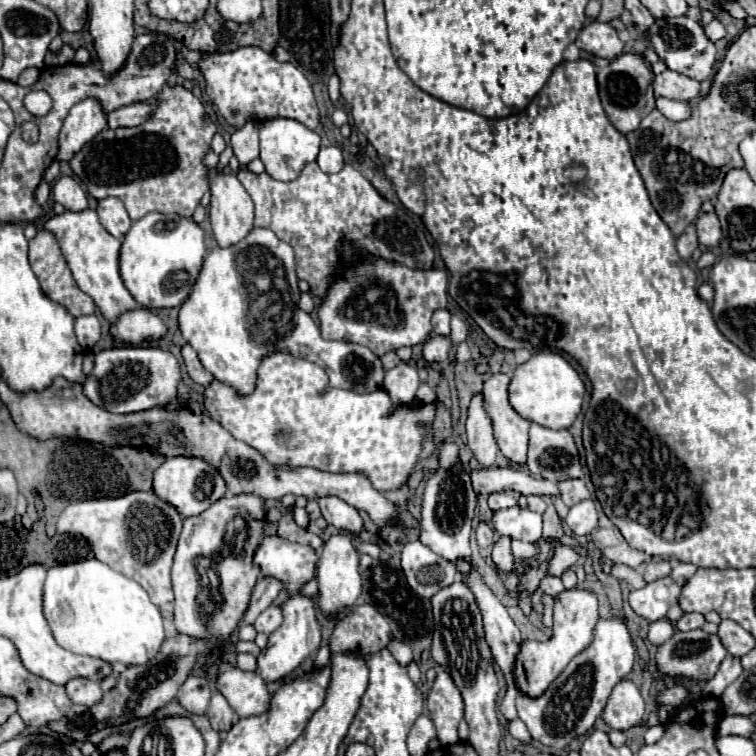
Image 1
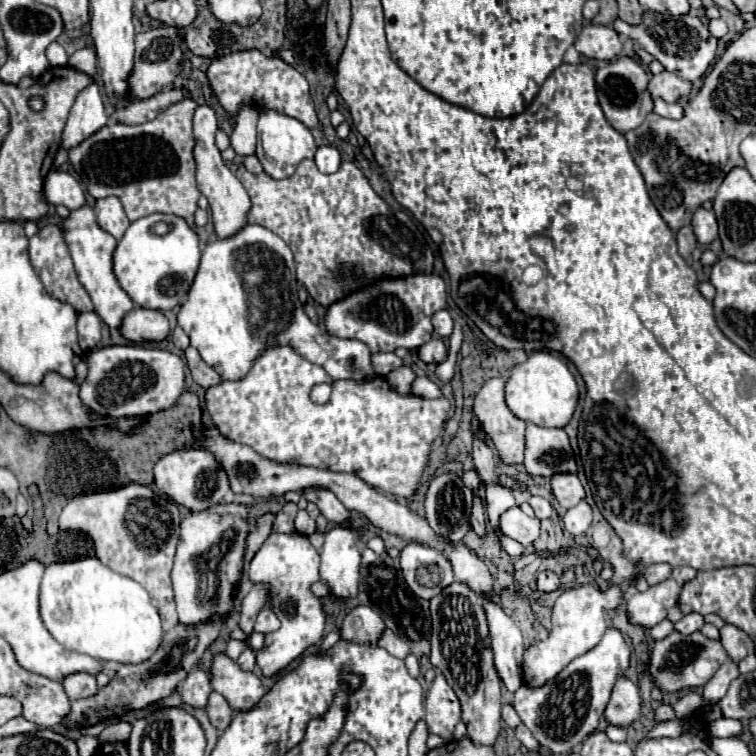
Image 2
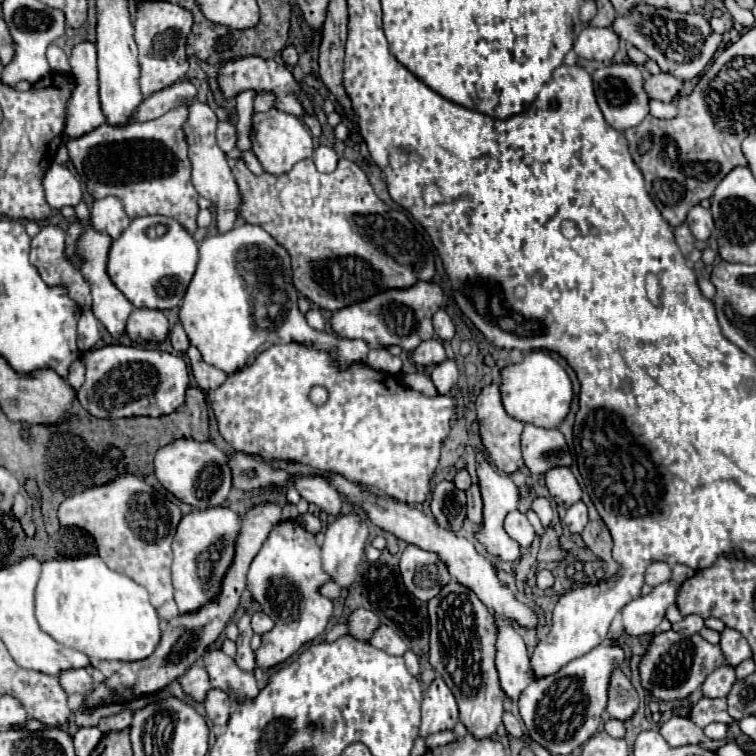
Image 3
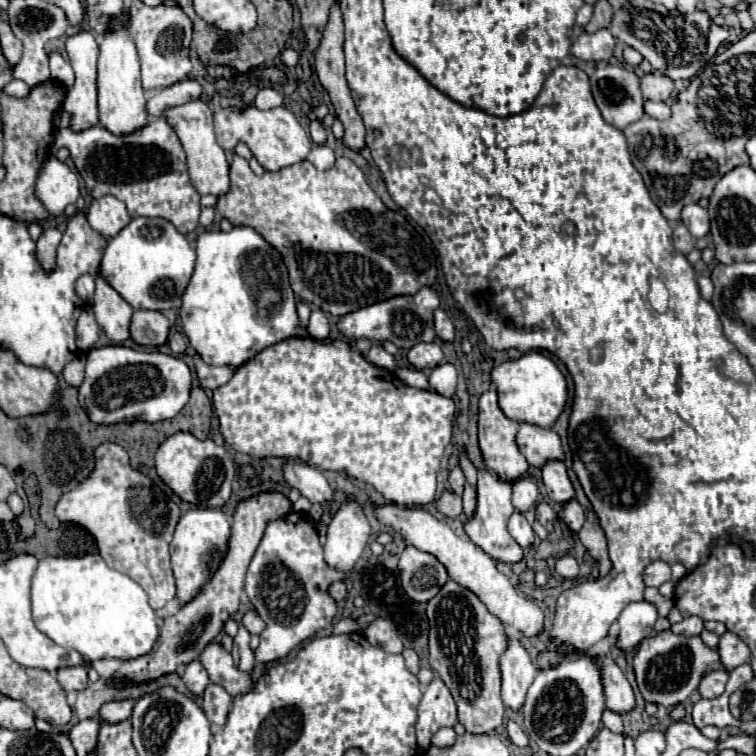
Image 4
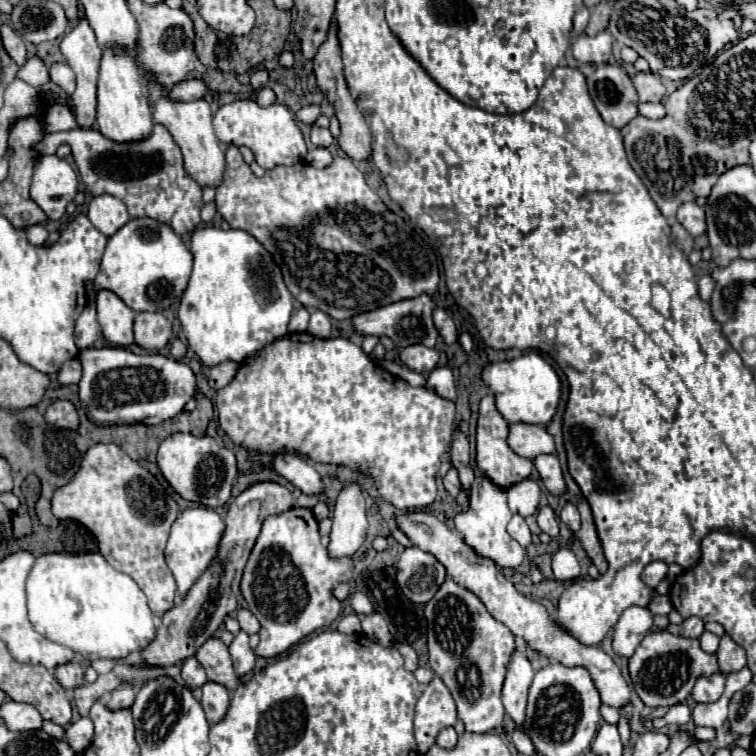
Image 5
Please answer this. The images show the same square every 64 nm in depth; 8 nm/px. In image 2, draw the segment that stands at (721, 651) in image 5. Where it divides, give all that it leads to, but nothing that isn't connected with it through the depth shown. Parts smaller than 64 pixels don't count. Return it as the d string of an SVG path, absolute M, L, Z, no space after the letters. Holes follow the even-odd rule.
M724 624L724 628L720 630L720 642L732 662L740 662L742 658L754 652L754 644L748 634L732 624Z

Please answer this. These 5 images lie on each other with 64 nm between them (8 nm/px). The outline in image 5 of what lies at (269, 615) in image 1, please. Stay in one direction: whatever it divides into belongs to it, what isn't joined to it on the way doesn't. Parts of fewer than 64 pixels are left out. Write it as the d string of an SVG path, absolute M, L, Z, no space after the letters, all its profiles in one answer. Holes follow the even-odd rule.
M238 610L238 622L240 622L240 630L244 630L246 634L256 634L260 630L260 624L256 620L256 616L250 610Z

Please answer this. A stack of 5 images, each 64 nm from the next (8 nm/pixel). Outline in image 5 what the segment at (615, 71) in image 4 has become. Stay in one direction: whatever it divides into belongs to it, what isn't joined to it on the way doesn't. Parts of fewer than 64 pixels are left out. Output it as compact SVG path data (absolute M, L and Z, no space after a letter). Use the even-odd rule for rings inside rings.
M598 66L588 78L590 98L602 120L614 128L624 128L638 116L636 90L620 66Z

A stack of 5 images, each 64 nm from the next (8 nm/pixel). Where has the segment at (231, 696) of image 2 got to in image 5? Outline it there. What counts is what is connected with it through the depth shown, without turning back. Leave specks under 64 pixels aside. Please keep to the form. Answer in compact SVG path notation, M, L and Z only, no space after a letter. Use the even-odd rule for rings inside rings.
M208 638L204 646L200 646L200 650L196 652L196 660L204 666L212 682L218 682L226 688L234 688L238 684L240 678L234 674L228 646L220 638Z

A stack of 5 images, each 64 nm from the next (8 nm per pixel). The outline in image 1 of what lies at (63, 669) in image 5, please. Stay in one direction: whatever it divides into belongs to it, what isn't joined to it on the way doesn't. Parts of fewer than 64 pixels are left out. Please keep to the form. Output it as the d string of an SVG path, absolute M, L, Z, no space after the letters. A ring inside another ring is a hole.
M72 678L66 684L66 692L68 692L68 698L72 700L72 704L92 706L92 704L100 702L100 698L102 698L100 684L92 682L90 678Z

